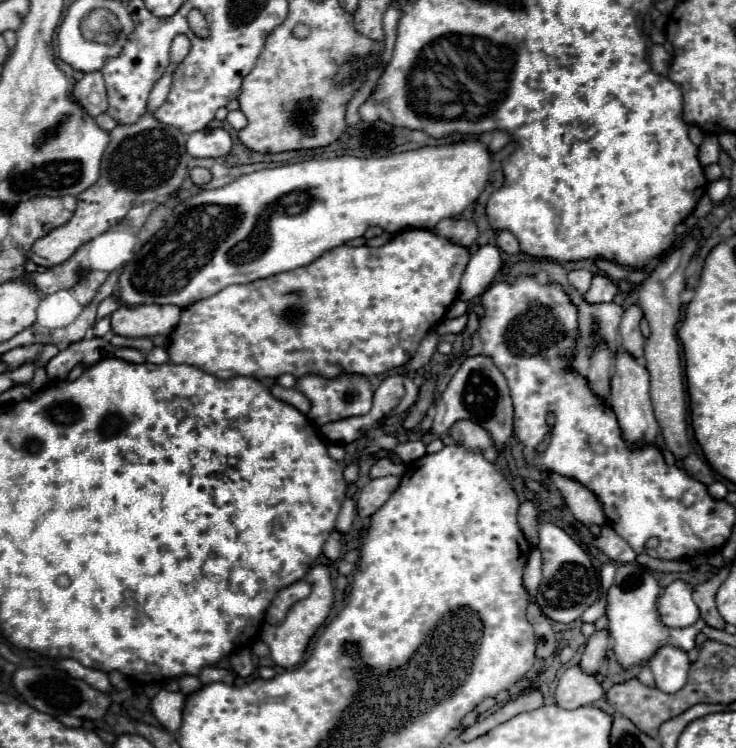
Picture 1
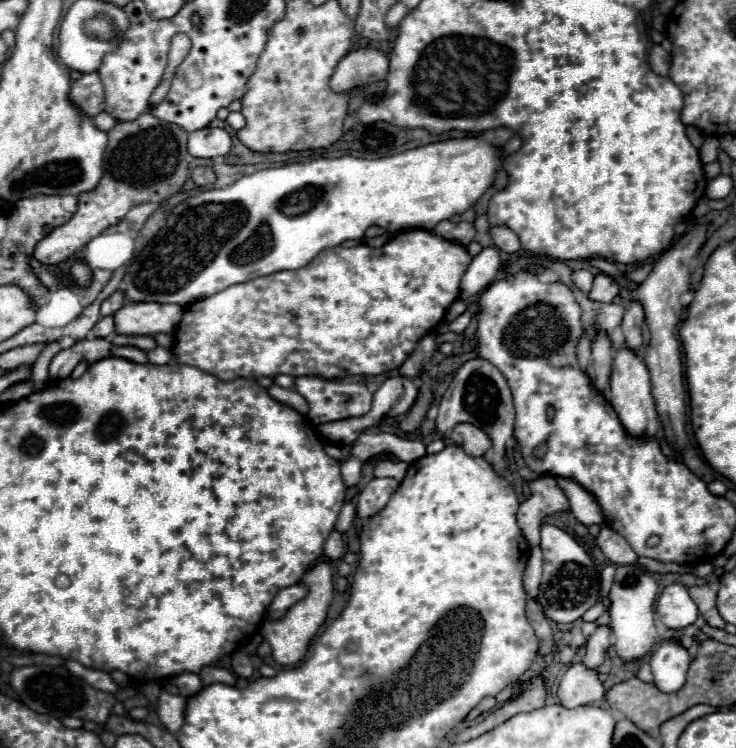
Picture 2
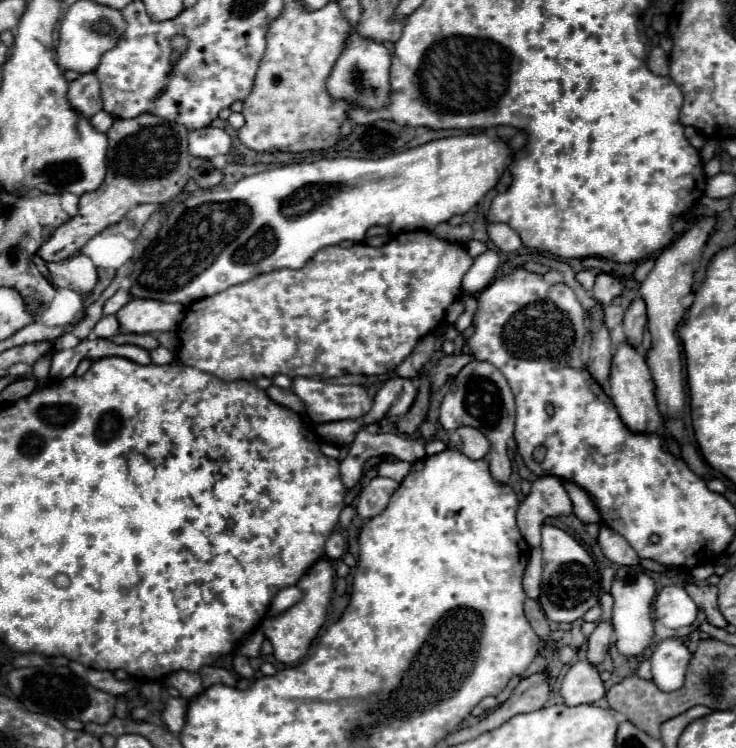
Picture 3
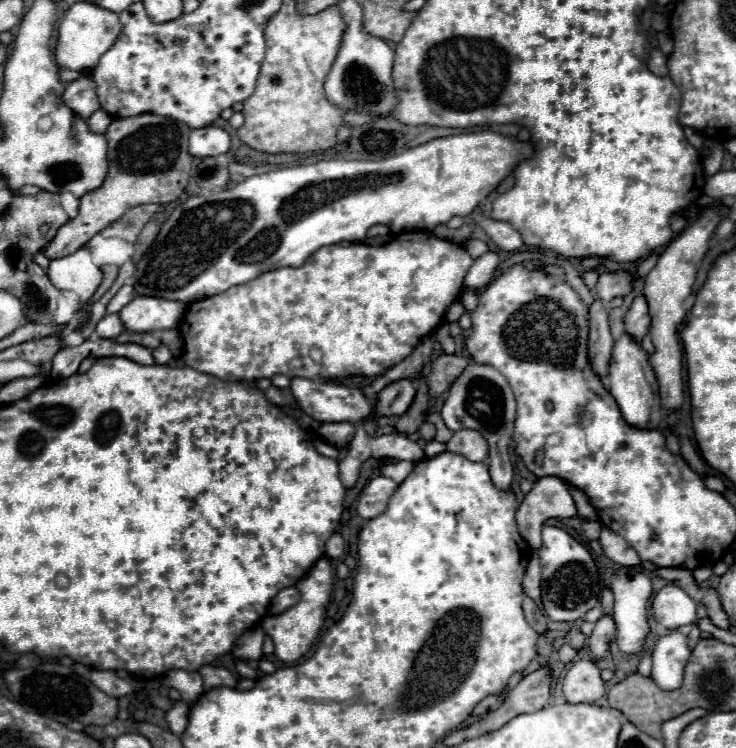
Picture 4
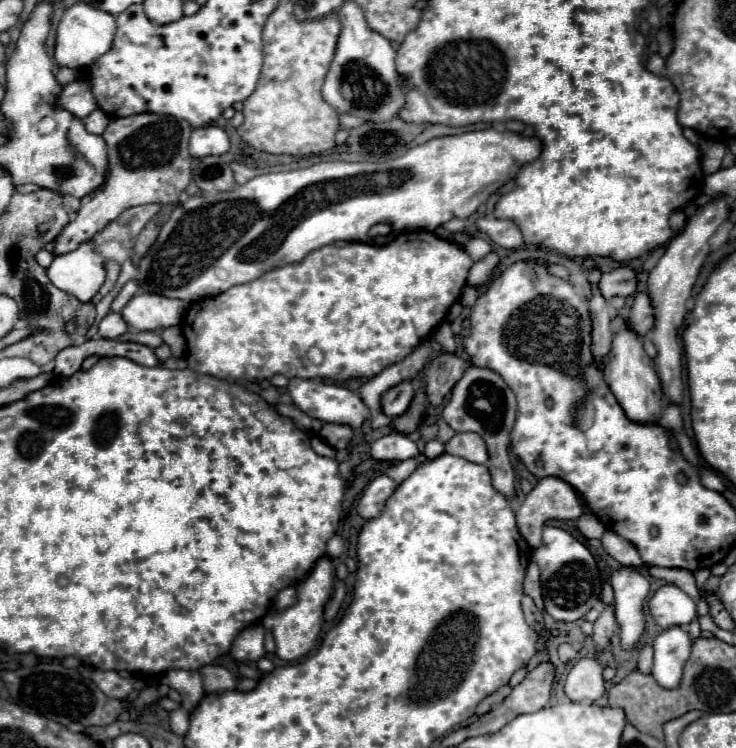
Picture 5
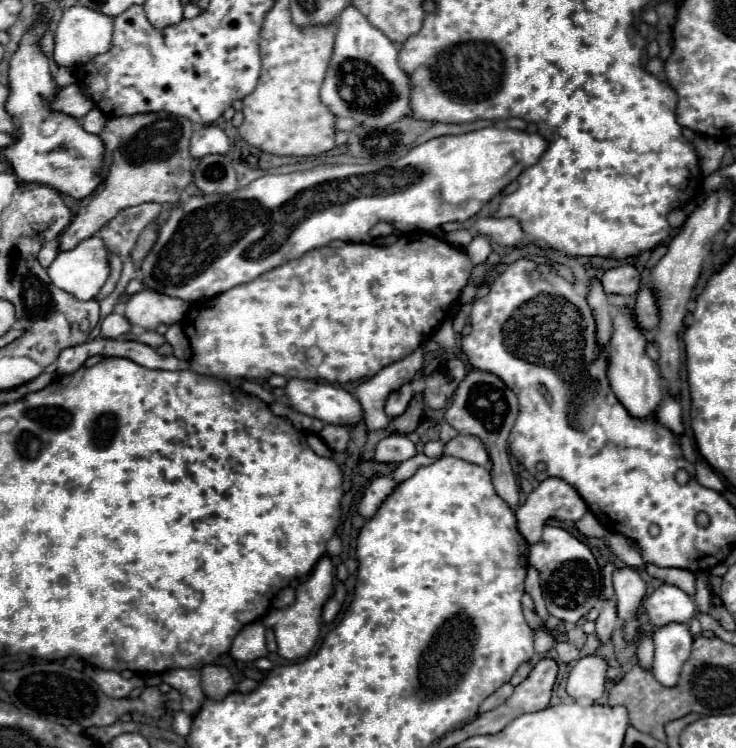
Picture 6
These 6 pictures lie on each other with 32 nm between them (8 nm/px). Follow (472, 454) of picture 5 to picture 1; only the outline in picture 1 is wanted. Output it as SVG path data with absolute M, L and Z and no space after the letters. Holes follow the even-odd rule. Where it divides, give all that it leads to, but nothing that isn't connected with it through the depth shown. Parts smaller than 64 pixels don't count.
M460 420L452 426L452 440L470 452L484 452L488 446L492 446L488 432L470 420Z

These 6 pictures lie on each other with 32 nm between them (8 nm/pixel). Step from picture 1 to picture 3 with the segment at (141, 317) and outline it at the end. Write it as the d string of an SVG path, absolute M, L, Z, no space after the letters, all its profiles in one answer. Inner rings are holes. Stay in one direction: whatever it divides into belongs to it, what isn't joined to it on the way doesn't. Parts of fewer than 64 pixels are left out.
M134 298L118 310L122 332L154 334L176 330L184 318L184 306L176 302L152 302L148 298Z

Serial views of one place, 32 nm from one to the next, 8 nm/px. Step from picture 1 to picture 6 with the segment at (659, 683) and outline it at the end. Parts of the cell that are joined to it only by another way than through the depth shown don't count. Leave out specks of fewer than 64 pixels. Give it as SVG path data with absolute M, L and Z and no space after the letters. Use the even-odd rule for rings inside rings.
M670 622L654 632L654 676L664 686L674 686L678 682L678 674L682 664L688 660L692 648L692 634L686 624Z

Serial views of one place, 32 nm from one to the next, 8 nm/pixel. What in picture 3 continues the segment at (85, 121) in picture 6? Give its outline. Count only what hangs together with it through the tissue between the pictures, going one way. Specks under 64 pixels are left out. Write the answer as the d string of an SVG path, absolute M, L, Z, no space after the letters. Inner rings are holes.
M100 110L100 112L96 112L96 114L90 118L90 122L92 122L92 126L94 126L96 130L100 130L100 132L106 132L106 130L112 126L114 118L112 118L108 112Z

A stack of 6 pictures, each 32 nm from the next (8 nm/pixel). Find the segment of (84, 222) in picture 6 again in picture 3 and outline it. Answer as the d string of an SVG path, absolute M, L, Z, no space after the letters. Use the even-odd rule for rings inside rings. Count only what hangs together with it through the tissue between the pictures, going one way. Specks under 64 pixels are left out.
M140 114L136 118L116 118L112 128L106 132L108 136L108 172L102 186L94 192L80 196L78 216L70 218L62 224L48 242L44 242L38 254L46 262L64 260L82 246L100 234L110 224L120 222L120 218L138 204L156 202L164 204L174 200L186 186L190 178L190 154L188 154L188 134L186 126L178 122L168 122L164 118L156 118L154 114Z

